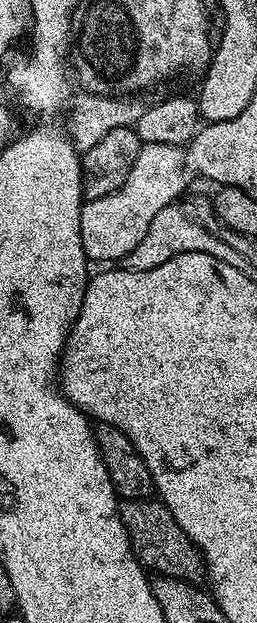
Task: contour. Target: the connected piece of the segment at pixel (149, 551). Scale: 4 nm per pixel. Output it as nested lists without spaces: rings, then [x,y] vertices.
[[[152,497],[125,499],[119,504],[118,510],[141,567],[149,572],[156,571],[152,573],[160,577],[185,581],[199,580],[199,575],[201,578],[205,574],[204,561],[200,558],[195,545],[178,525],[178,521],[174,521],[170,509],[163,501],[157,501]]]

